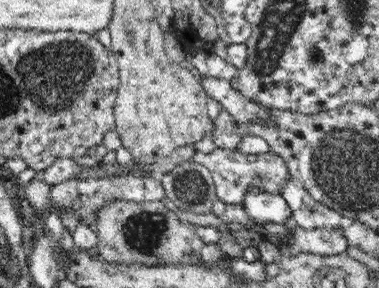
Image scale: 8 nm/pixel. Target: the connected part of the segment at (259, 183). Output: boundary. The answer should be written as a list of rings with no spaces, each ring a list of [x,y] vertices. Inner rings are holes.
[[[216,147],[215,150],[207,154],[203,154],[199,150],[196,151],[191,161],[203,165],[210,171],[215,183],[217,197],[226,204],[242,204],[245,193],[251,189],[281,195],[281,185],[292,179],[286,162],[272,151],[259,154],[242,154],[237,149],[229,150]]]

